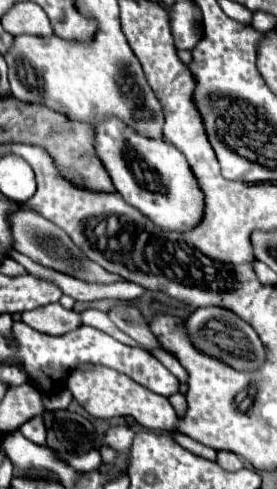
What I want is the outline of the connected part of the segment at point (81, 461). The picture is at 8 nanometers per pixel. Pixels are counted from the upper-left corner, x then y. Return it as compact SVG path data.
M88 451L84 455L68 455L68 453L60 453L68 465L72 465L78 471L94 471L98 465L102 465L102 455L100 451Z

